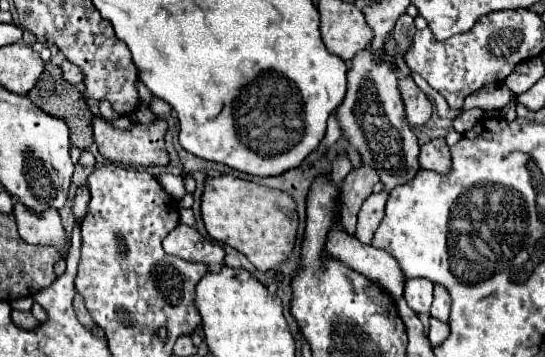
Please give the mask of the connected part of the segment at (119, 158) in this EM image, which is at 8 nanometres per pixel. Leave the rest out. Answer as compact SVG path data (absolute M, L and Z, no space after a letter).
M94 117L94 141L98 145L100 155L110 159L118 165L130 165L130 167L152 167L152 165L170 165L170 155L164 145L164 135L168 131L168 125L164 119L158 119L154 125L134 125L130 131L116 131L112 125L108 125L102 119Z

